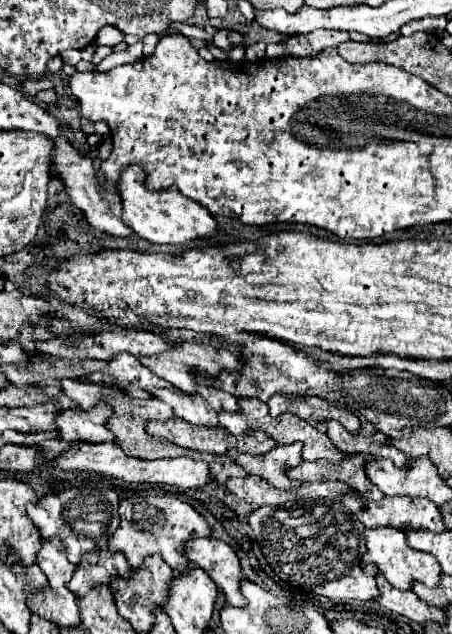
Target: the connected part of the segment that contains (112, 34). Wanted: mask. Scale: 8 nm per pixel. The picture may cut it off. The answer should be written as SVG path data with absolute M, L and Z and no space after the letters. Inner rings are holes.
M104 25L100 29L98 37L96 37L96 43L98 45L110 45L110 47L114 47L114 45L118 45L122 41L124 41L124 35L120 33L118 27L112 27L112 25Z

